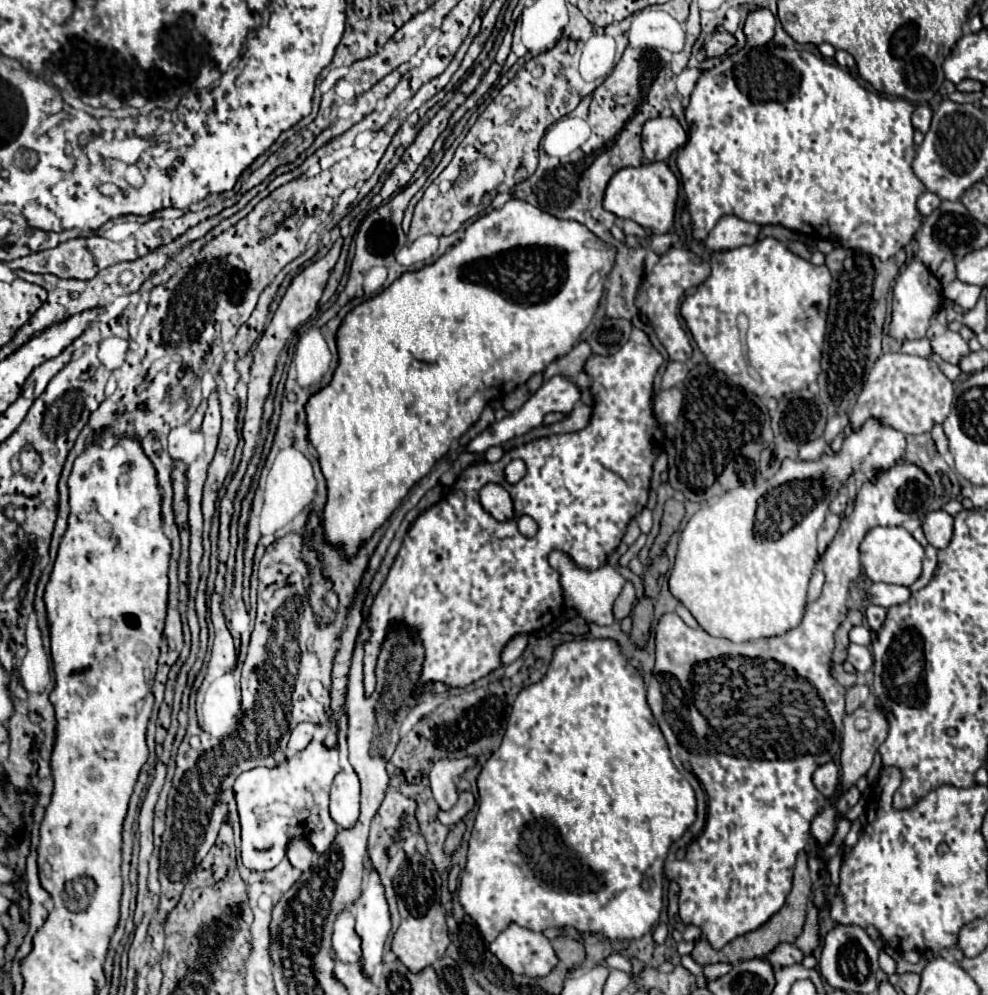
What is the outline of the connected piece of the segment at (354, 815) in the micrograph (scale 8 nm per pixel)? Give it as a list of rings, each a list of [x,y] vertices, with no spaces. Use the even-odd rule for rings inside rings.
[[[339,772],[331,788],[329,816],[341,828],[353,828],[359,818],[359,778],[355,772]]]

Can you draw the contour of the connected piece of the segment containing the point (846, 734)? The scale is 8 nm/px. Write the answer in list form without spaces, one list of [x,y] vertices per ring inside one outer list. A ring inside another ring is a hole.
[[[875,706],[873,710],[859,708],[853,714],[845,714],[841,732],[841,788],[839,794],[847,792],[873,764],[877,748],[887,736],[889,724],[885,724],[885,714]],[[867,718],[869,728],[857,730],[855,720]]]

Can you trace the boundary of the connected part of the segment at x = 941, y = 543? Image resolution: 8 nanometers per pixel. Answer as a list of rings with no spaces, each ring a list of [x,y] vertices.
[[[935,510],[925,516],[923,530],[931,546],[945,548],[953,536],[953,516],[949,516],[945,510]]]

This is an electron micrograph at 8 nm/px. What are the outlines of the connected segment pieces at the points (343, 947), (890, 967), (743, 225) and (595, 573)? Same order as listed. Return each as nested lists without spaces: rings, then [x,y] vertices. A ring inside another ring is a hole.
[[[349,908],[337,914],[335,924],[333,924],[331,944],[341,962],[357,964],[361,960],[361,946],[357,940],[357,934],[353,932],[353,914]]]
[[[885,951],[880,952],[878,961],[880,969],[885,972],[888,976],[896,972],[895,961]]]
[[[721,216],[715,228],[709,232],[705,244],[711,250],[739,248],[743,244],[753,244],[757,240],[761,226],[753,222],[745,222],[737,216]]]
[[[553,550],[549,554],[549,564],[559,572],[559,584],[563,590],[563,602],[567,608],[575,609],[585,622],[593,622],[593,624],[613,624],[615,616],[613,616],[613,602],[617,600],[617,596],[621,594],[621,588],[625,584],[623,576],[609,564],[603,564],[597,570],[585,570],[579,568],[569,554]]]

